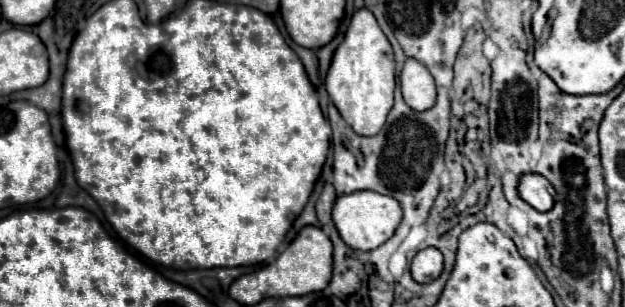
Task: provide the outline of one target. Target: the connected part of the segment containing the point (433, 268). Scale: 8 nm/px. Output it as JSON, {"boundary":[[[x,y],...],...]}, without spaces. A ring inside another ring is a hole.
{"boundary":[[[437,248],[419,250],[411,262],[411,276],[415,282],[429,284],[433,282],[443,270],[443,256]]]}

